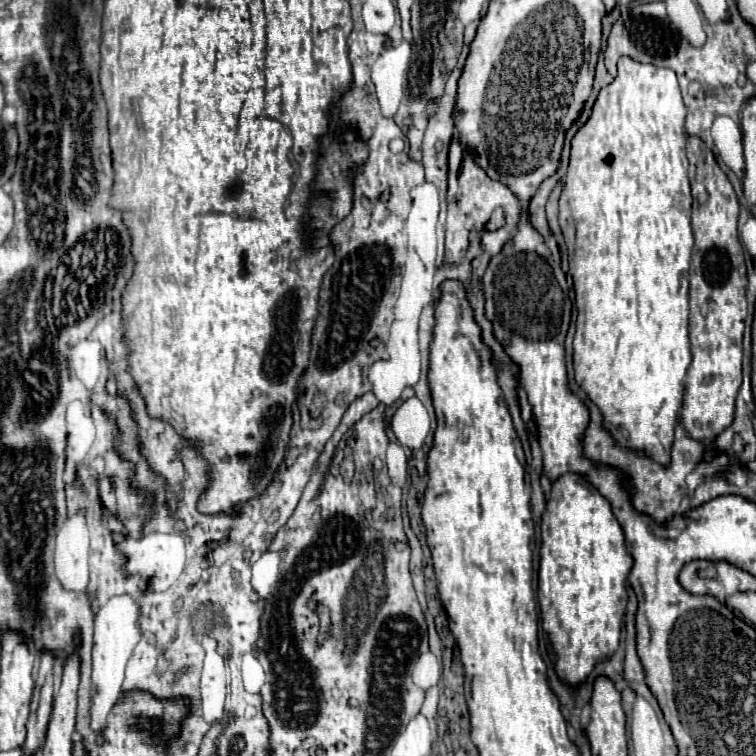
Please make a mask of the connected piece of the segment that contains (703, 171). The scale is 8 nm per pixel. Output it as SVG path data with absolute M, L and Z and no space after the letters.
M695 136L687 138L687 158L693 192L691 228L695 236L689 268L689 338L693 362L685 378L681 424L687 430L687 436L699 442L711 442L733 424L735 398L742 384L747 272L743 246L737 234L739 202L731 182L715 162L715 156Z

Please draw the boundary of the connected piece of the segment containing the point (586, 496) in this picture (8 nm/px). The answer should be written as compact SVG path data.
M565 474L561 476L553 488L551 488L551 500L547 502L547 510L543 514L543 522L541 522L541 550L539 550L539 590L537 590L537 598L539 598L539 608L541 608L541 618L543 618L543 630L549 634L549 640L551 640L551 646L553 646L553 652L555 656L559 658L555 664L555 672L557 676L571 688L579 686L585 682L585 678L591 674L591 670L595 668L595 664L599 662L605 662L609 660L617 646L619 646L619 636L621 636L621 622L623 622L623 616L625 616L625 606L627 606L627 574L633 566L633 558L629 556L627 548L625 548L625 538L623 538L623 530L619 526L619 522L615 520L613 512L611 512L611 506L609 502L579 474Z

